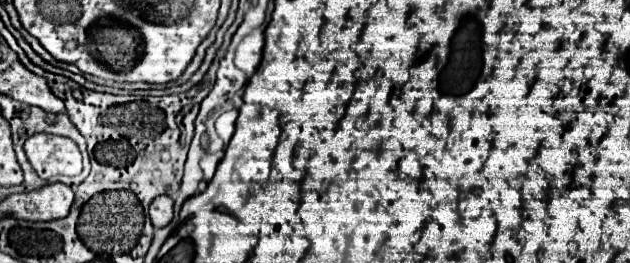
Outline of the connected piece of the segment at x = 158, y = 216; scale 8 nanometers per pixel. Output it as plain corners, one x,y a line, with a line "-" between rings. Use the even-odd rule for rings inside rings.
157,196
149,206
149,218
155,228
163,228
173,218
173,200
169,196

